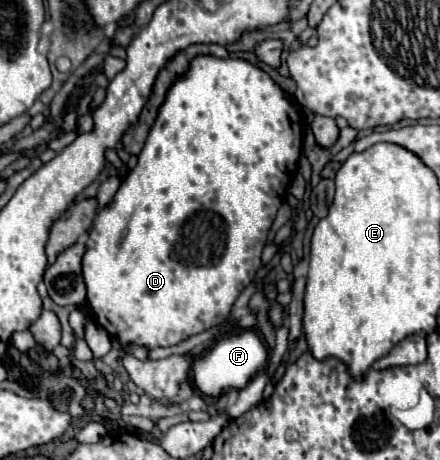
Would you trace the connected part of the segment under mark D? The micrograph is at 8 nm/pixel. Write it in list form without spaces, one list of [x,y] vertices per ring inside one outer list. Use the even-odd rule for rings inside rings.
[[[213,55],[193,57],[189,63],[189,69],[181,77],[177,77],[173,81],[173,85],[169,87],[165,101],[159,107],[157,119],[149,131],[149,137],[145,141],[145,147],[139,153],[137,165],[123,179],[113,201],[97,213],[97,219],[89,233],[87,253],[83,257],[83,277],[87,283],[87,303],[91,305],[97,323],[119,345],[137,343],[137,345],[145,345],[149,349],[177,345],[191,335],[197,335],[209,327],[219,325],[231,313],[235,299],[253,281],[255,273],[261,267],[261,251],[265,247],[269,229],[275,221],[277,209],[283,201],[291,175],[295,173],[297,161],[301,157],[301,145],[303,145],[301,113],[297,111],[295,103],[289,97],[285,97],[285,91],[269,77],[267,71],[263,71],[261,67],[257,67],[245,59],[235,59],[235,57],[225,57],[225,59],[213,57]]]

